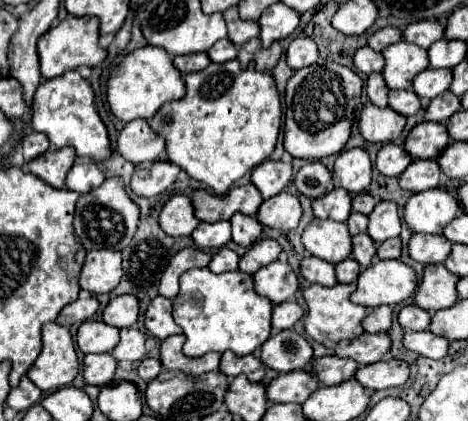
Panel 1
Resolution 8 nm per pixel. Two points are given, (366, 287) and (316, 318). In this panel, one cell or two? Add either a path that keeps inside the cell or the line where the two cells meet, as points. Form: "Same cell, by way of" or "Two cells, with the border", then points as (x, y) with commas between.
Two cells, with the border (356, 282), (356, 289), (351, 293), (349, 299), (351, 299), (351, 301), (356, 305), (363, 305), (364, 307), (368, 307), (369, 309)

